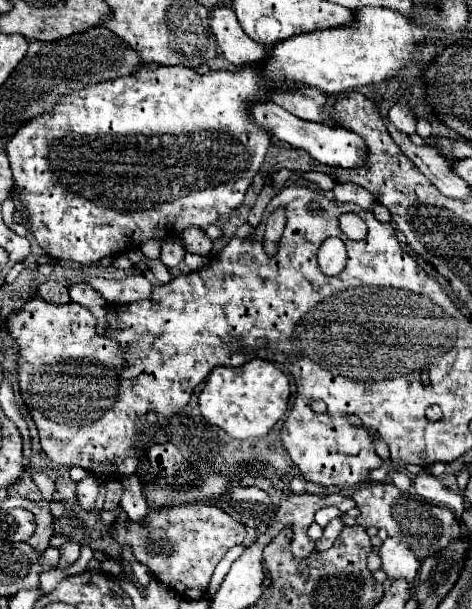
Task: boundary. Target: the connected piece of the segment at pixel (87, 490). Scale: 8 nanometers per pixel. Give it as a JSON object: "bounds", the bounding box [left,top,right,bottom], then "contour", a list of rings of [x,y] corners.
{"bounds":[76,475,100,512],"contour":[[[88,475],[78,483],[76,487],[76,495],[78,495],[78,503],[84,511],[90,512],[95,508],[96,497],[100,484],[92,475]]]}

